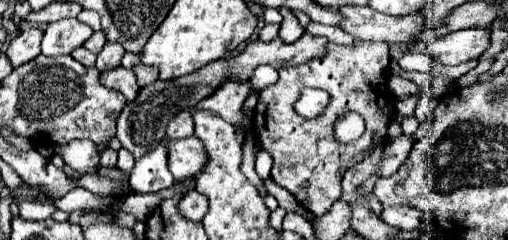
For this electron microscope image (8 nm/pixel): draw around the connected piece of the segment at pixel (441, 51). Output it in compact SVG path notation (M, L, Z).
M490 26L460 30L444 38L436 38L428 48L430 48L430 54L442 64L462 64L462 62L480 58L480 54L488 50L490 32L492 32Z

